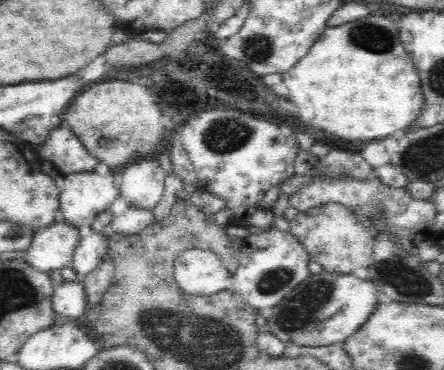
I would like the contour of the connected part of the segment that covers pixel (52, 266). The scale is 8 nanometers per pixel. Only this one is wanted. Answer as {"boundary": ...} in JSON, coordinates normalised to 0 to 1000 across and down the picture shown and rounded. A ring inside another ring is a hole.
{"boundary":[[[119,603],[77,630],[56,678],[54,708],[81,732],[117,738],[160,719],[167,673],[182,641],[173,616],[146,603]]]}

